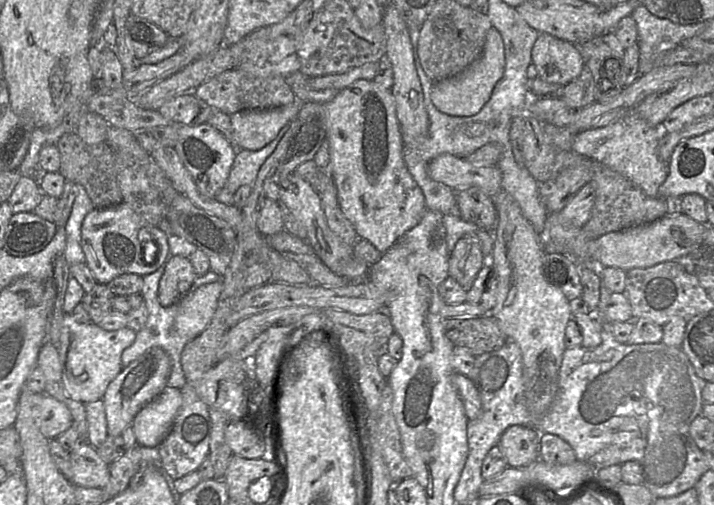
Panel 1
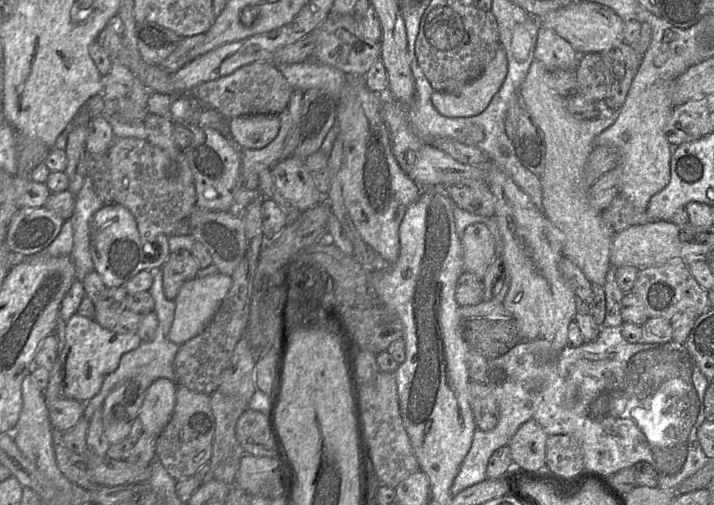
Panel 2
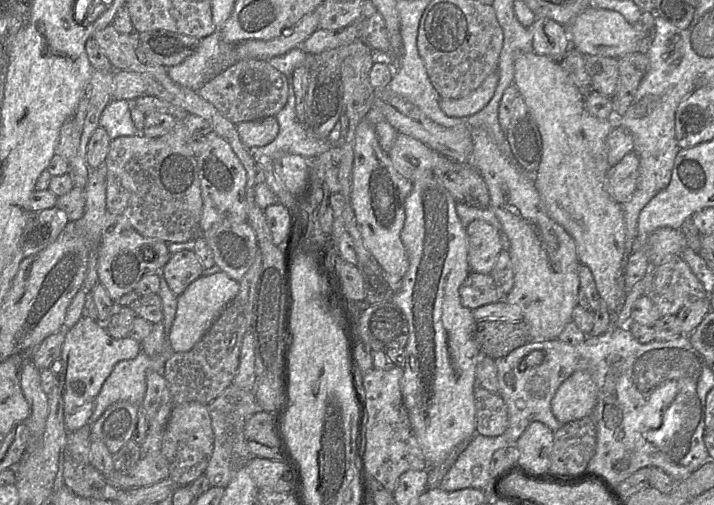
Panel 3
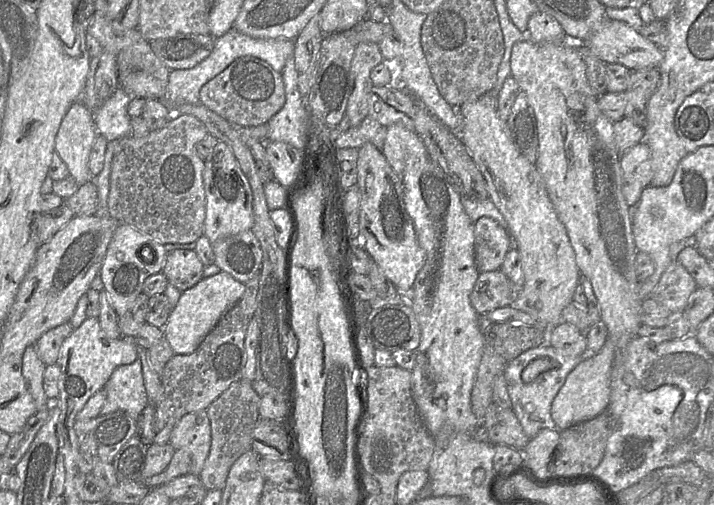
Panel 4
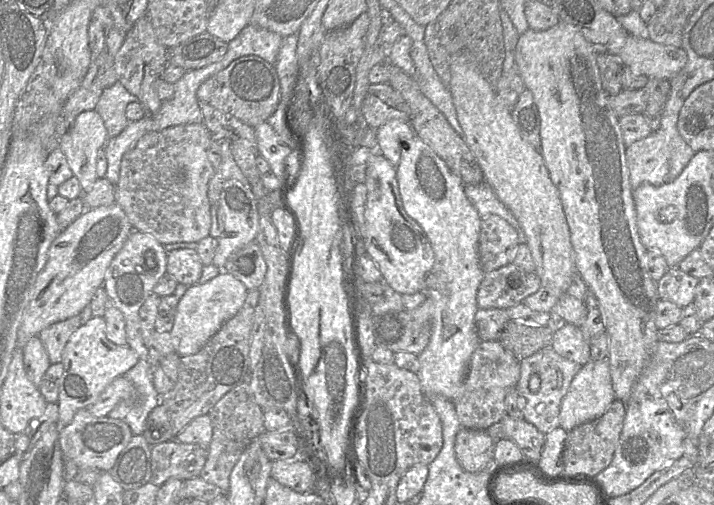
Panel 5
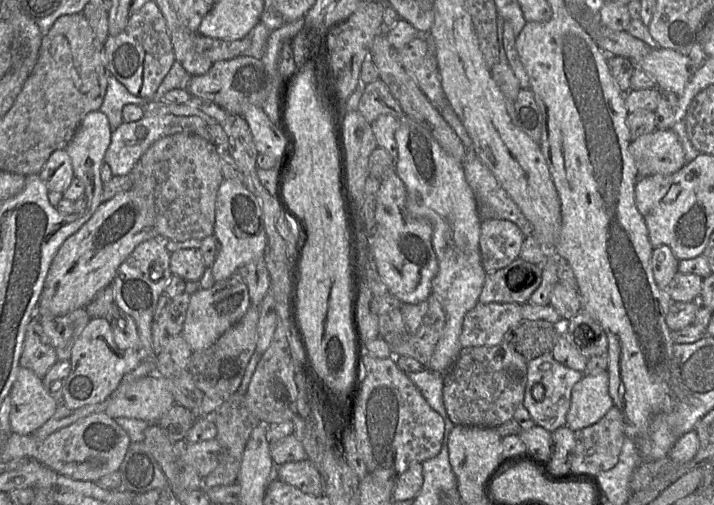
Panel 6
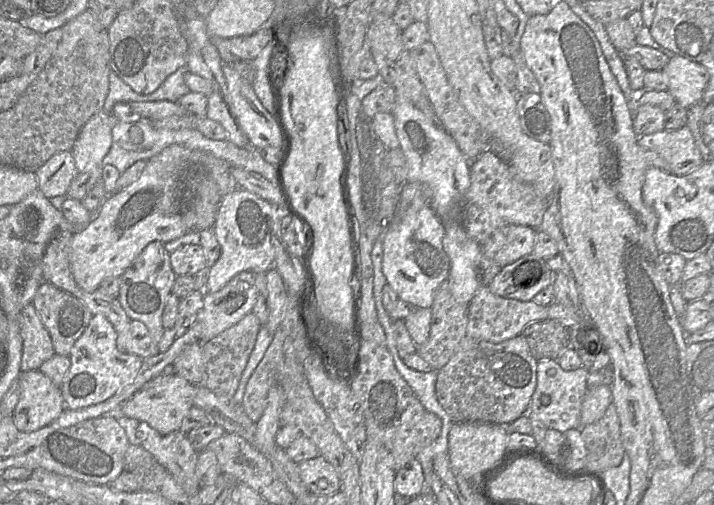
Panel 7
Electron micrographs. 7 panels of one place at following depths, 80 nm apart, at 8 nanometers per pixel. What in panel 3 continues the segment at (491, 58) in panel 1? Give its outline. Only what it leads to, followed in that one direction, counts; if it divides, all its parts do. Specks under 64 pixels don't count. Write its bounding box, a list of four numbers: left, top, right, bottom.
[441,71,499,117]

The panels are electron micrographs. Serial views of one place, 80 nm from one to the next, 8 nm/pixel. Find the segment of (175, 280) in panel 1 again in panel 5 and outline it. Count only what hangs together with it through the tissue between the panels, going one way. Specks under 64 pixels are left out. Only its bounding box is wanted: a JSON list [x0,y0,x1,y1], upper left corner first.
[166,249,203,286]

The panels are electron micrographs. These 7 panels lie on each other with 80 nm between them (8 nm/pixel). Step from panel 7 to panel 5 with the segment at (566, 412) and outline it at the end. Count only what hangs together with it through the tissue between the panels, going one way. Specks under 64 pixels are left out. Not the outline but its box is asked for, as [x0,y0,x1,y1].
[515,346,580,434]

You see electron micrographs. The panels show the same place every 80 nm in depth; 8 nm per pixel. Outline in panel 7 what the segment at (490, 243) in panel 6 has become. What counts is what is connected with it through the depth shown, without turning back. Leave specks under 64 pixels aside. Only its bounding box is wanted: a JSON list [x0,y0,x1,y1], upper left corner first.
[481,225,537,267]

